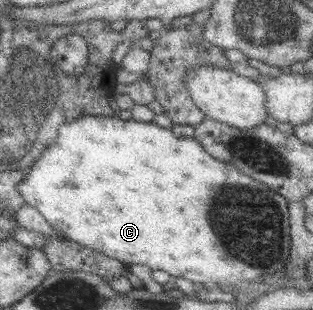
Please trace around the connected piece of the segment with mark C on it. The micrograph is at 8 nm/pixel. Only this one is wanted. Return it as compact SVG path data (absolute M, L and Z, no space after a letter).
M85 115L72 121L61 123L54 143L46 147L38 159L26 170L22 181L16 184L16 192L22 196L24 204L34 207L44 217L48 225L56 232L62 233L66 239L113 257L125 264L142 264L151 270L159 269L169 273L172 278L182 277L191 283L201 284L234 284L239 281L250 281L264 275L279 275L284 269L290 247L288 236L287 201L267 185L240 173L232 164L218 161L208 155L202 146L192 137L178 137L172 130L162 128L153 121L144 123L132 118L122 120L118 115L101 116Z

